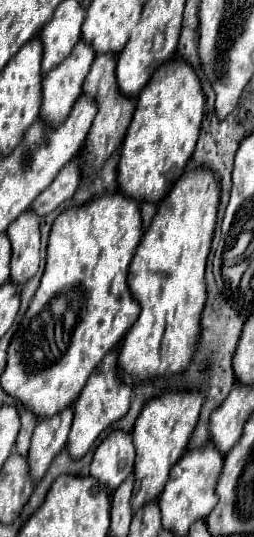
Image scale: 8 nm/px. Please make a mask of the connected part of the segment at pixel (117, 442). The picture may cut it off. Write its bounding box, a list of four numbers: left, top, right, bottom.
[91,431,135,495]

